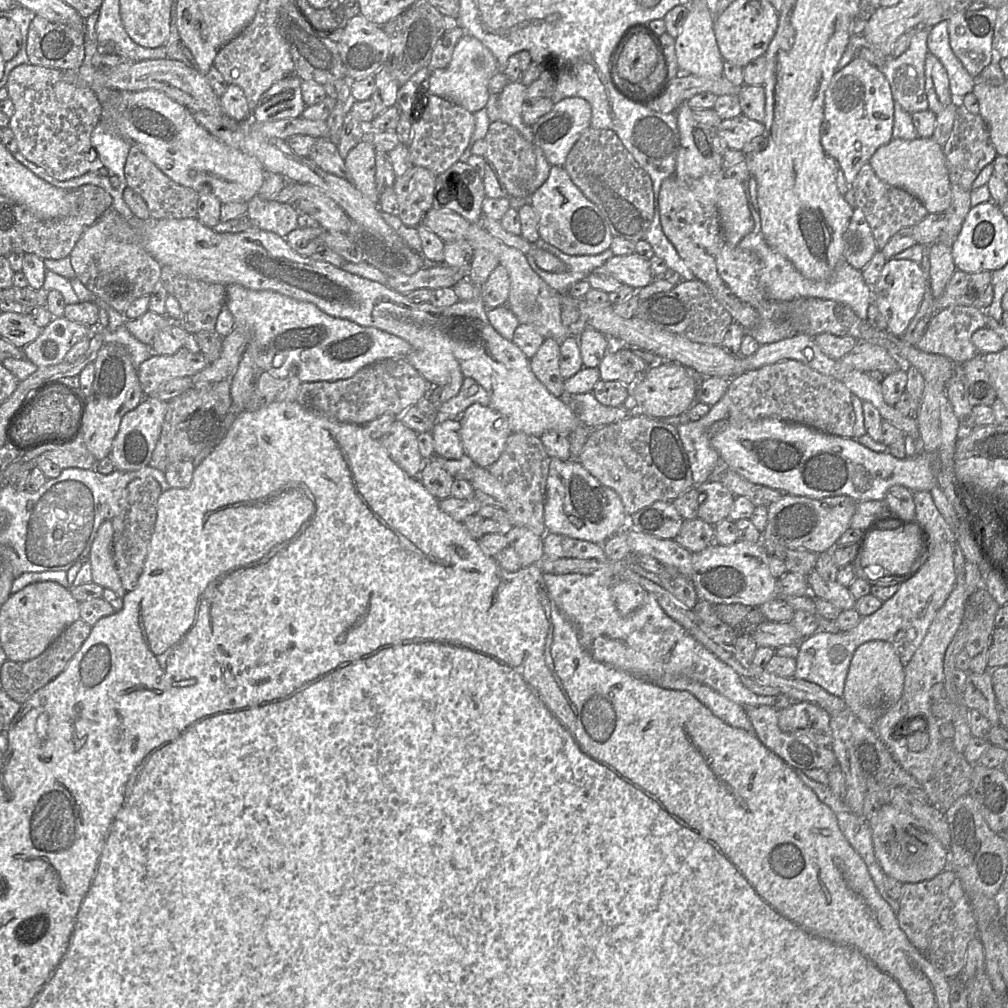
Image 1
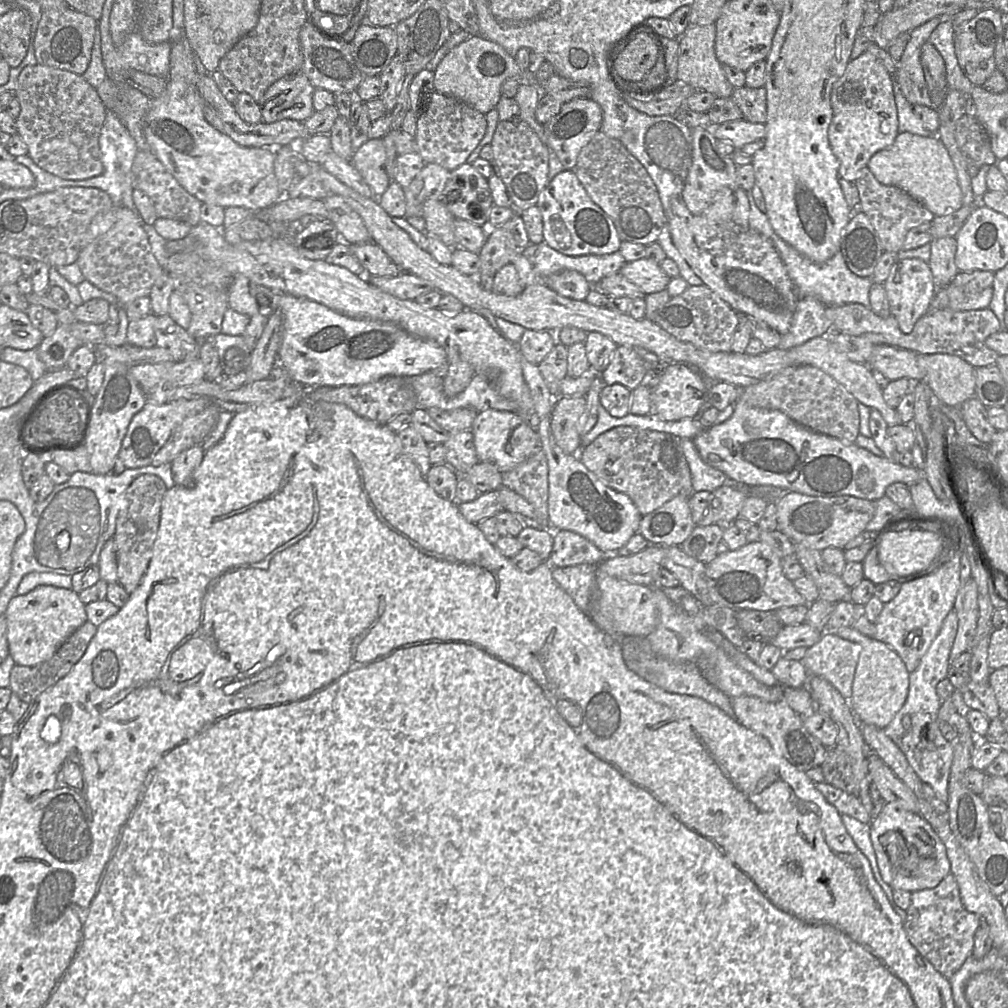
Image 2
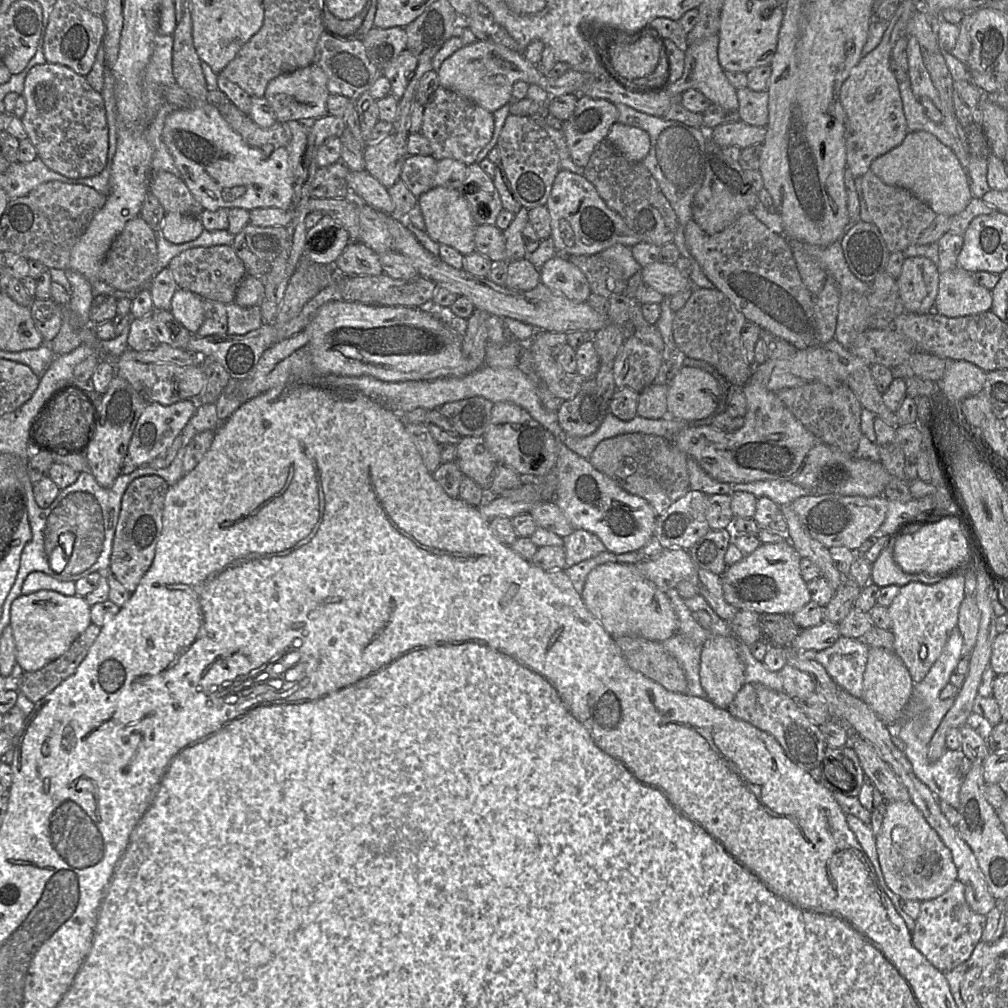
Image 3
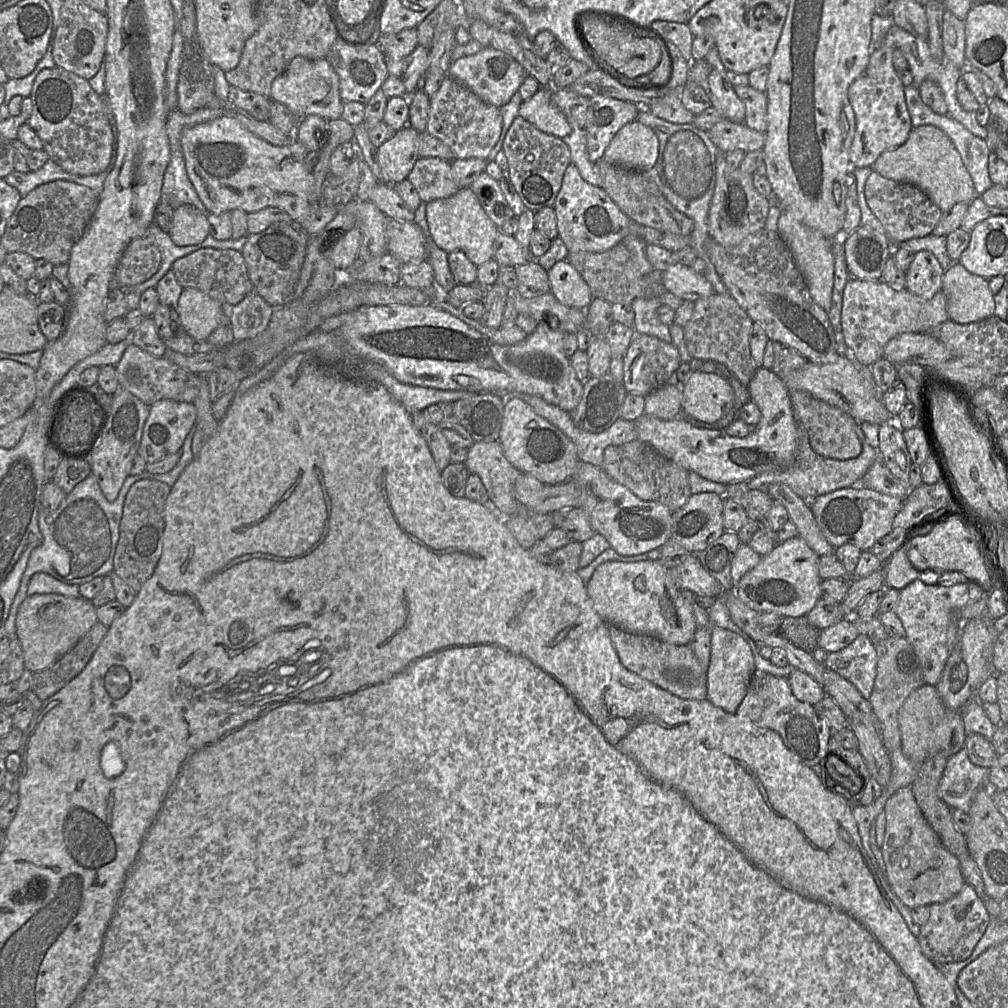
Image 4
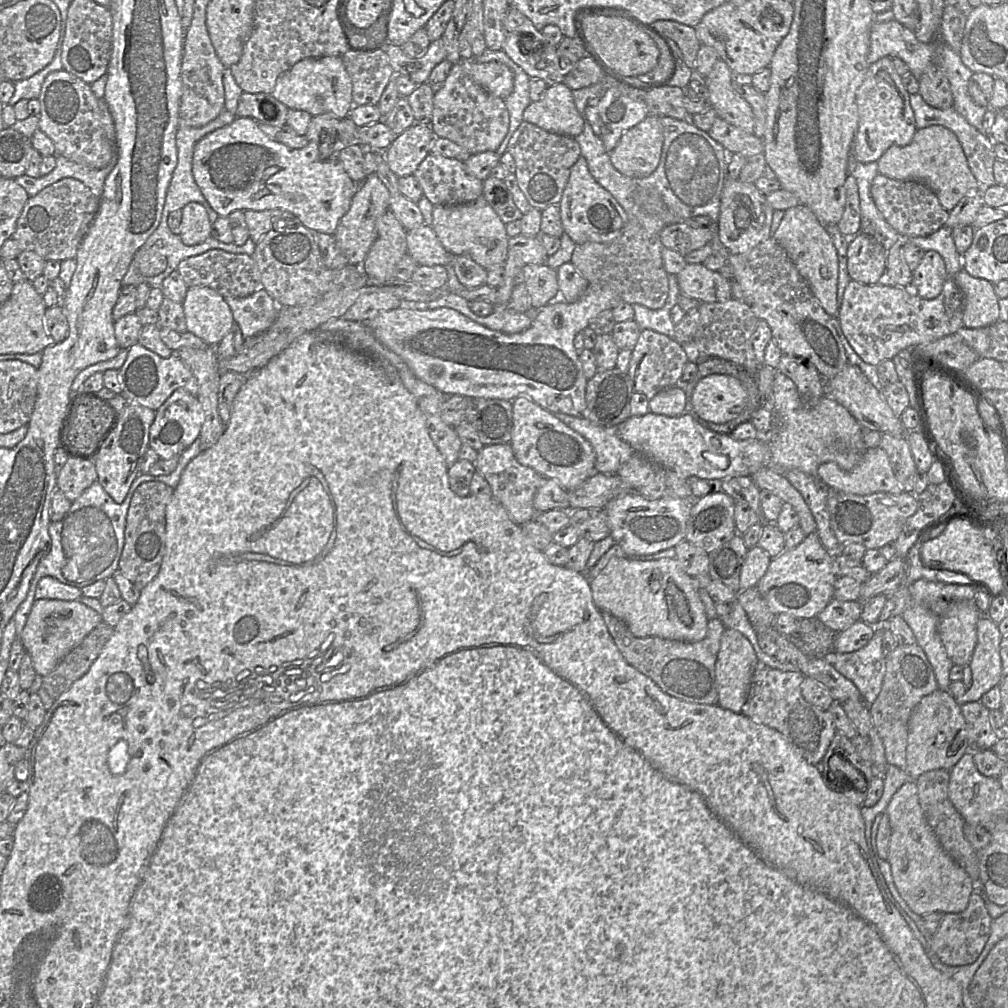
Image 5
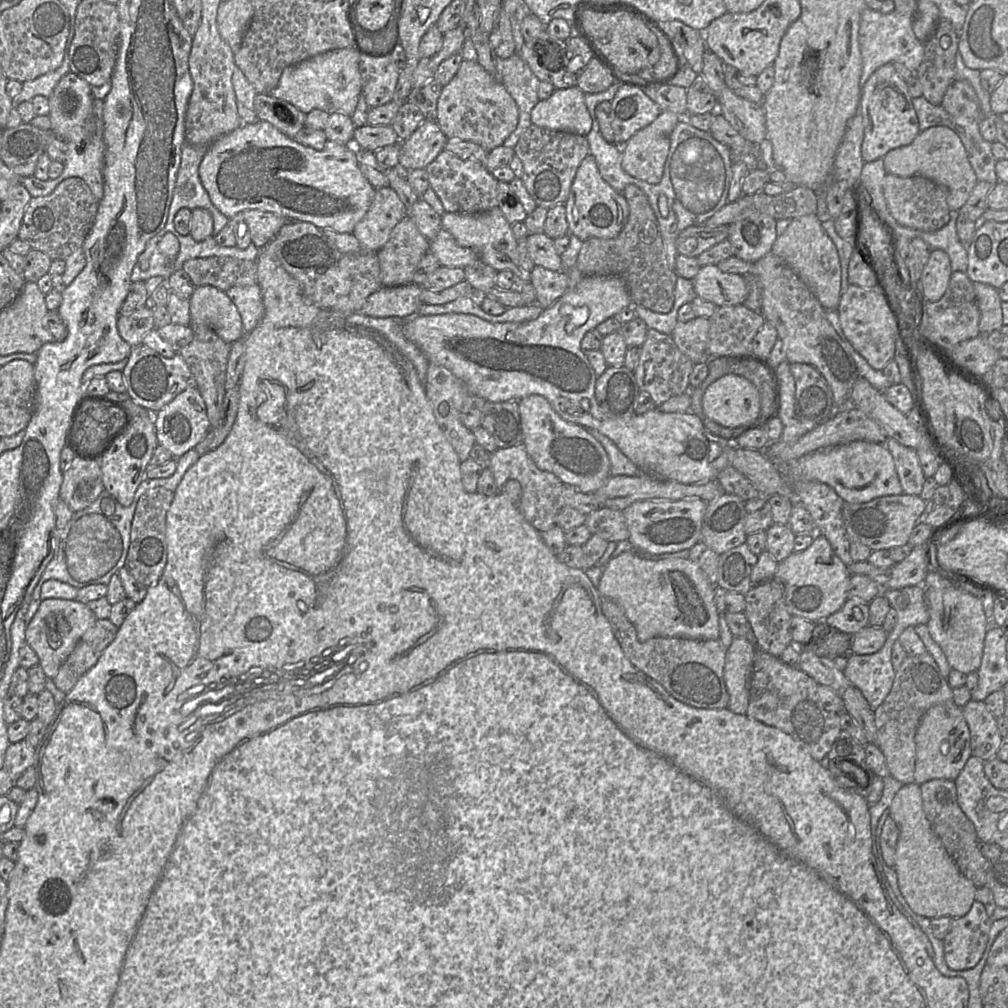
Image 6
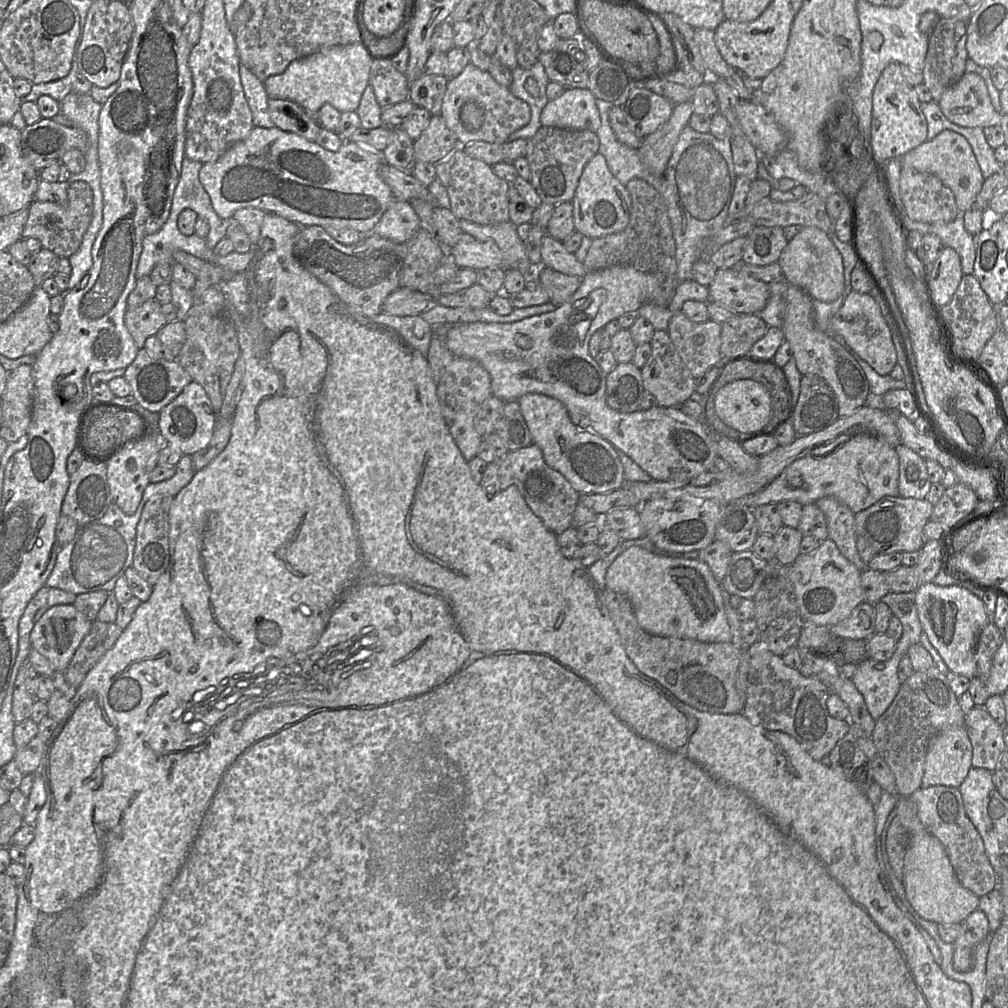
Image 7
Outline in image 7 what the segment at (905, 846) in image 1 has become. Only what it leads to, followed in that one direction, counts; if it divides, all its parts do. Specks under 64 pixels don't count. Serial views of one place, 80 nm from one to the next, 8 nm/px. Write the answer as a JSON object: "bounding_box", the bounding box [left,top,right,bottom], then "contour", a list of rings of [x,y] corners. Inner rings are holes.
{"bounding_box":[895,796,979,924],"contour":[[[900,796],[895,810],[895,818],[899,818],[910,834],[902,880],[908,902],[926,920],[937,924],[962,923],[979,908],[979,897],[959,882],[944,846],[922,824],[912,798]]]}

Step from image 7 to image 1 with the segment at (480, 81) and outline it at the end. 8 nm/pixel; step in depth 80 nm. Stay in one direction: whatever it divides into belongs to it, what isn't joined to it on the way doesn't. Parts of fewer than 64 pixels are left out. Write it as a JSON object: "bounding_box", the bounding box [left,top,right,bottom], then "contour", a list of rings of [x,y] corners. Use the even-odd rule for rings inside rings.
{"bounding_box":[407,93,475,175],"contour":[[[424,93],[420,97],[418,104],[420,111],[423,110],[426,101],[428,104],[425,112],[412,123],[411,140],[407,147],[413,166],[426,168],[438,175],[460,161],[461,155],[471,142],[475,118],[473,113],[463,107],[431,93]]]}

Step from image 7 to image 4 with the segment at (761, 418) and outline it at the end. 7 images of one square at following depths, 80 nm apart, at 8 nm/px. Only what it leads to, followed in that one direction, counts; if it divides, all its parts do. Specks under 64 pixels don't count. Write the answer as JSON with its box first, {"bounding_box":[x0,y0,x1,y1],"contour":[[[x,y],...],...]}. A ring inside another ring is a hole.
{"bounding_box":[682,371,734,423],"contour":[[[692,371],[682,382],[682,414],[697,420],[714,423],[727,414],[732,406],[734,392],[722,377]]]}

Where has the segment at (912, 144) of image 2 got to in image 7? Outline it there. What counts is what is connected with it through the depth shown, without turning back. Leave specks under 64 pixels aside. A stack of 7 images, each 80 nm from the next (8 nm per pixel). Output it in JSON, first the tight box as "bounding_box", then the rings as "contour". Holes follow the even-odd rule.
{"bounding_box":[900,130,985,212],"contour":[[[943,130],[932,140],[925,141],[900,159],[902,167],[937,176],[953,192],[960,212],[973,206],[985,180],[969,142],[964,136],[952,130]]]}

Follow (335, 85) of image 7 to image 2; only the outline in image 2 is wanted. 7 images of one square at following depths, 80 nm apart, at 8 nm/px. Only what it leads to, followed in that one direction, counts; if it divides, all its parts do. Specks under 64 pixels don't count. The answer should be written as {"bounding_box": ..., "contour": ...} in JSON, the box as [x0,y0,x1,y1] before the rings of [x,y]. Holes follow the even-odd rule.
{"bounding_box":[258,71,315,123],"contour":[[[300,71],[278,79],[265,91],[258,101],[261,107],[262,122],[273,123],[283,119],[304,121],[315,111],[313,107],[313,93],[315,87]]]}

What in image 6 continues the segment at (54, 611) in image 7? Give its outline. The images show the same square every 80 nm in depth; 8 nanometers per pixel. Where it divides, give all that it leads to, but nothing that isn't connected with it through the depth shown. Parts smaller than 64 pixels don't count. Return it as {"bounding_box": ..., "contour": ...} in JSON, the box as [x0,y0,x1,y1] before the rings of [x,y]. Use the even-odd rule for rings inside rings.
{"bounding_box":[25,599,97,679],"contour":[[[45,599],[41,600],[37,611],[25,630],[25,639],[37,654],[39,665],[48,679],[53,679],[60,666],[73,651],[77,642],[97,620],[86,604],[77,600]]]}

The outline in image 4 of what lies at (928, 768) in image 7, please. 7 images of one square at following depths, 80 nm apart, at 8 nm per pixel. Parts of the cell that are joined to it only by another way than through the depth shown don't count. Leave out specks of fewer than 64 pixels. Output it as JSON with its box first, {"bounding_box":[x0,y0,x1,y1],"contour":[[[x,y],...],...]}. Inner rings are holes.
{"bounding_box":[898,684,966,764],"contour":[[[923,684],[912,691],[898,712],[898,723],[903,754],[915,764],[937,753],[949,758],[964,748],[966,731],[960,712],[944,705],[935,686]]]}

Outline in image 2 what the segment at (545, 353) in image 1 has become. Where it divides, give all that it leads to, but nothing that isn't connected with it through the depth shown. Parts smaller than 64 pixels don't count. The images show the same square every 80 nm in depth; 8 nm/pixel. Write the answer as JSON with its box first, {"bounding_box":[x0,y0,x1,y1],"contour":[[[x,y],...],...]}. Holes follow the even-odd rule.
{"bounding_box":[537,343,567,397],"contour":[[[559,343],[537,365],[539,371],[554,397],[560,397],[560,384],[567,376],[567,346]]]}

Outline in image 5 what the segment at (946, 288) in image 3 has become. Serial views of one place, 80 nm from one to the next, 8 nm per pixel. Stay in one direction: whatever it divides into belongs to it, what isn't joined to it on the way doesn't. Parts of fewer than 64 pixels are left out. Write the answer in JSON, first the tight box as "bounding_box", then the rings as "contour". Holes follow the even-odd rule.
{"bounding_box":[952,269,999,328],"contour":[[[964,269],[952,276],[963,295],[963,325],[982,328],[999,320],[998,298],[994,284],[969,275]]]}

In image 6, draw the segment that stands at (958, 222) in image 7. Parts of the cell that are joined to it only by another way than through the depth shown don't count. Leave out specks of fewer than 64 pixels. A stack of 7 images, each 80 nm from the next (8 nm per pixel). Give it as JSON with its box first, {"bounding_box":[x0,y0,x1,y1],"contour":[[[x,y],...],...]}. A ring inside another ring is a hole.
{"bounding_box":[901,212,968,272],"contour":[[[958,212],[952,213],[950,221],[945,226],[943,226],[941,229],[939,229],[937,231],[934,231],[934,232],[922,232],[920,230],[911,229],[911,228],[907,228],[907,227],[904,227],[904,226],[901,226],[901,227],[903,227],[905,229],[910,229],[913,232],[920,233],[919,238],[921,238],[927,245],[929,245],[929,247],[931,249],[933,249],[933,250],[943,250],[944,252],[946,252],[949,259],[950,259],[950,265],[951,265],[952,272],[966,272],[966,270],[968,268],[967,246],[965,246],[960,241],[960,239],[957,235],[957,231],[956,231],[957,214],[958,214]]]}

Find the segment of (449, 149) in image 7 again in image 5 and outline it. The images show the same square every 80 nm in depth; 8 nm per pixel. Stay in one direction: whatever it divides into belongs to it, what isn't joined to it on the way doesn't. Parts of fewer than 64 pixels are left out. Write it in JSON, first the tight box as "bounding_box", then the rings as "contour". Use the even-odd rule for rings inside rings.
{"bounding_box":[382,123,438,178],"contour":[[[415,123],[398,135],[382,152],[384,161],[398,178],[413,175],[430,154],[435,138],[438,137],[429,124]]]}

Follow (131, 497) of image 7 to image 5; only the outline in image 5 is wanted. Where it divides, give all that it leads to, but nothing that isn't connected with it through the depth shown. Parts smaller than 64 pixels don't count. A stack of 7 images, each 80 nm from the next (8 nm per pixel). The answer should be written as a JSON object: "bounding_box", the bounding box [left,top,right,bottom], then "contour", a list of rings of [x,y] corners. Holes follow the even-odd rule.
{"bounding_box":[92,402,154,504],"contour":[[[128,402],[121,411],[114,411],[114,426],[107,431],[92,459],[97,481],[118,504],[124,501],[132,482],[141,475],[140,459],[149,448],[149,429],[154,419],[154,410],[136,402]]]}

